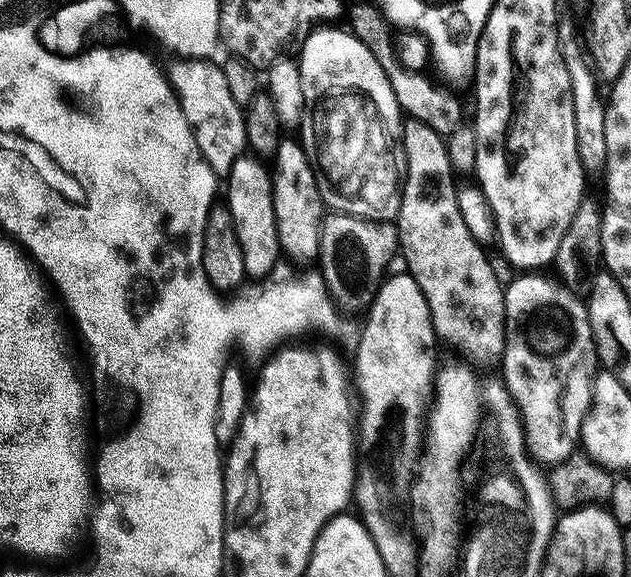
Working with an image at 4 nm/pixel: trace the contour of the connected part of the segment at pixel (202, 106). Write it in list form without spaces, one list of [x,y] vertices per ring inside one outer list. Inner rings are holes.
[[[188,59],[171,73],[170,78],[177,81],[177,87],[181,91],[180,100],[184,101],[187,117],[195,121],[192,133],[199,153],[209,163],[216,176],[225,177],[232,169],[233,163],[246,150],[245,113],[242,106],[239,106],[230,94],[222,68],[218,64],[207,62],[207,59],[196,61],[199,62],[194,65],[195,61]]]

